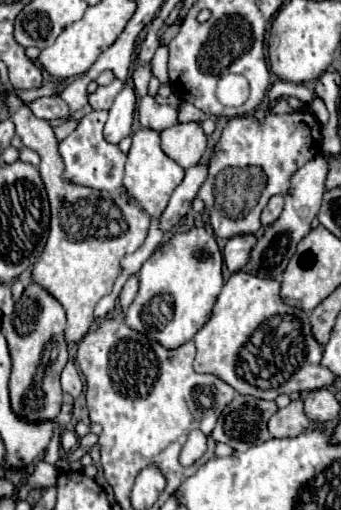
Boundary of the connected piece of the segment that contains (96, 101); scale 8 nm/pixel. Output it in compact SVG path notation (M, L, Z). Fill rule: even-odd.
M114 79L106 87L98 87L98 91L90 95L90 107L92 109L110 109L114 97L122 91L122 87L124 87L124 81L118 81L118 79Z

